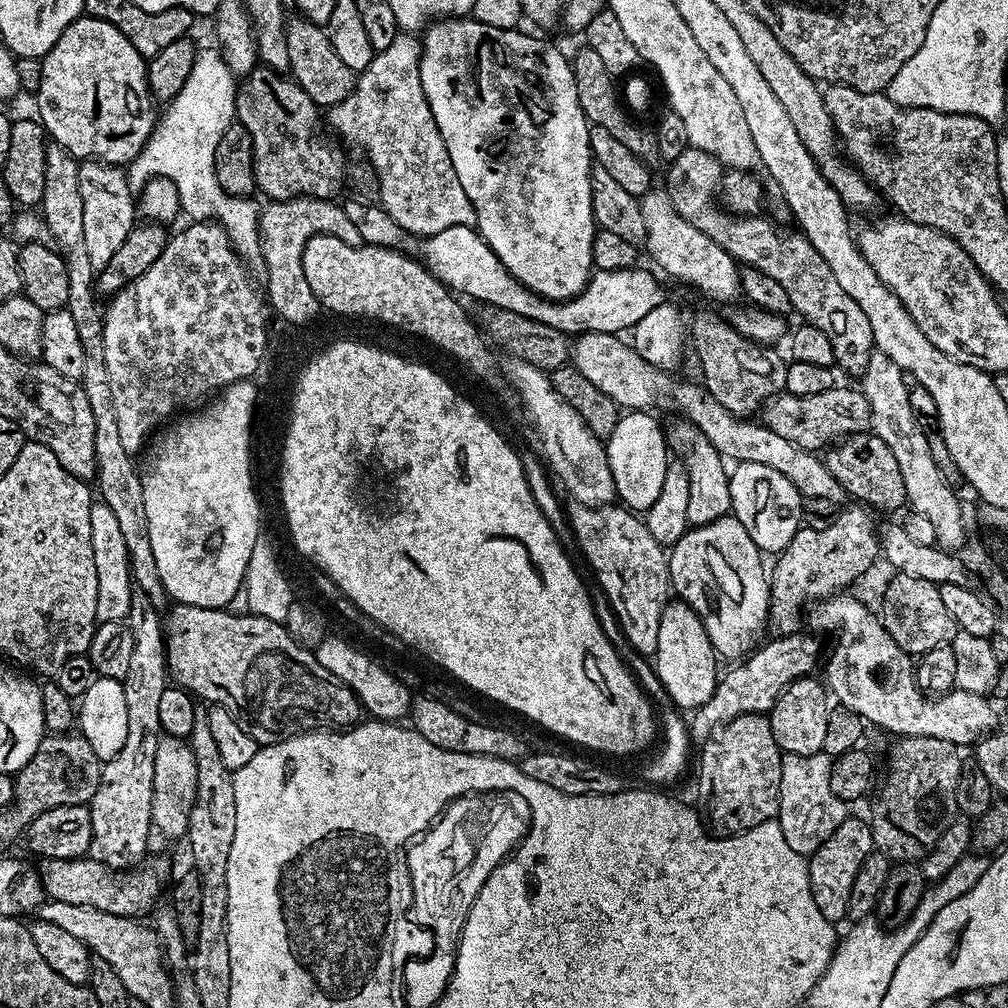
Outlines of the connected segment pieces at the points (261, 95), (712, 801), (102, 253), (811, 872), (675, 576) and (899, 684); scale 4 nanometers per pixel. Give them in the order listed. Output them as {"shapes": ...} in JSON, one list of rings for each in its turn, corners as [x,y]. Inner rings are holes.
{"shapes":[[[[263,66],[253,68],[239,81],[236,90],[236,120],[246,126],[246,134],[250,134],[254,150],[254,178],[259,195],[268,196],[264,198],[269,201],[293,200],[299,196],[335,201],[336,195],[344,192],[345,149],[335,139],[332,141],[324,137],[321,109],[295,80]]],[[[755,712],[754,714],[742,714],[734,718],[730,723],[723,724],[722,727],[711,738],[703,741],[702,748],[704,753],[700,756],[700,804],[703,815],[707,823],[711,825],[721,837],[739,836],[741,832],[748,832],[754,826],[762,822],[773,819],[780,810],[780,783],[782,782],[782,753],[778,742],[774,742],[774,730],[772,729],[771,719],[767,715]]],[[[86,160],[78,170],[78,190],[82,194],[83,255],[88,257],[93,270],[99,270],[114,258],[118,246],[126,242],[126,234],[137,223],[137,201],[134,190],[128,185],[128,174],[115,164],[101,164],[99,160]]],[[[849,818],[818,846],[818,850],[812,853],[808,860],[808,877],[814,894],[816,908],[822,910],[822,918],[825,922],[836,926],[838,922],[847,917],[848,899],[850,898],[850,886],[854,886],[854,877],[858,874],[858,866],[866,862],[866,858],[874,851],[872,843],[872,825],[867,819],[855,820]]],[[[731,514],[706,525],[689,527],[684,537],[671,545],[668,552],[668,578],[671,591],[687,603],[701,619],[717,657],[724,659],[725,656],[728,662],[736,662],[749,655],[761,639],[759,636],[764,624],[766,628],[769,623],[770,580],[766,575],[766,564],[764,568],[760,559],[762,559],[760,547],[750,538],[747,523]]],[[[848,595],[829,596],[827,600],[817,603],[806,616],[806,624],[820,632],[832,632],[835,628],[840,631],[840,637],[836,640],[837,648],[833,650],[824,672],[825,685],[837,703],[854,710],[854,714],[858,714],[869,725],[877,724],[878,727],[893,732],[893,737],[896,738],[933,736],[942,738],[942,742],[950,742],[957,746],[972,746],[997,727],[996,712],[984,701],[987,699],[981,693],[953,690],[933,698],[917,688],[913,657],[903,652],[898,642],[894,642],[894,638],[890,638],[890,634],[884,628],[883,619],[877,613],[875,616],[858,597]]]]}

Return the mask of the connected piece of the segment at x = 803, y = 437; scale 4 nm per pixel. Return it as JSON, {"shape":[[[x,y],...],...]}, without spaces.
{"shape":[[[835,386],[820,394],[806,397],[795,397],[794,394],[783,391],[763,405],[762,422],[770,430],[774,430],[774,434],[786,438],[786,442],[794,442],[794,446],[815,453],[827,449],[846,436],[869,431],[872,426],[870,404],[856,386]]]}

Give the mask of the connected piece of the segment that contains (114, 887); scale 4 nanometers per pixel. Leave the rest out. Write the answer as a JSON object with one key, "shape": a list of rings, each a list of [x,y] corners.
{"shape":[[[81,858],[78,860],[46,860],[38,864],[40,881],[44,895],[48,900],[70,902],[70,906],[90,906],[110,914],[129,918],[144,918],[157,907],[156,899],[160,896],[160,887],[168,876],[168,864],[164,860],[152,860],[133,867],[129,876],[115,876],[113,869],[103,859]]]}

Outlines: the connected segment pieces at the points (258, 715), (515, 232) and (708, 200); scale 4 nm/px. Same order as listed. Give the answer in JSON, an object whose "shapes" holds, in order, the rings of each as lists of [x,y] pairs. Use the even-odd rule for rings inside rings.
{"shapes":[[[[173,603],[171,607],[172,609],[166,612],[166,653],[168,671],[171,679],[175,681],[179,687],[185,688],[187,692],[195,694],[201,701],[203,701],[202,699],[209,700],[207,702],[209,705],[230,710],[230,714],[233,718],[256,739],[257,745],[276,744],[279,740],[289,740],[290,737],[299,736],[305,732],[315,732],[317,730],[347,730],[361,723],[362,709],[360,707],[360,699],[344,685],[342,678],[338,678],[330,670],[326,670],[326,666],[322,666],[322,662],[318,662],[318,658],[313,649],[299,644],[299,642],[288,633],[285,625],[281,623],[281,621],[262,618],[261,616],[251,614],[247,616],[235,616],[223,608],[203,608],[202,606],[190,606],[189,604],[177,603]]],[[[440,18],[429,23],[423,33],[420,50],[422,90],[426,94],[426,102],[430,102],[430,114],[434,114],[434,122],[438,122],[438,134],[442,134],[442,142],[446,142],[446,154],[450,154],[454,174],[458,174],[458,182],[462,182],[462,190],[466,190],[466,198],[470,198],[474,206],[476,231],[490,246],[490,250],[498,254],[502,266],[506,266],[508,273],[529,291],[555,302],[573,300],[583,292],[588,284],[588,277],[593,271],[592,243],[598,231],[598,225],[592,213],[594,161],[588,137],[590,125],[578,102],[578,86],[574,82],[569,57],[567,55],[564,57],[554,45],[547,44],[536,36],[527,36],[526,33],[520,31],[516,28],[486,26],[471,18]]],[[[689,146],[677,160],[669,163],[668,185],[666,191],[670,202],[674,202],[674,210],[686,218],[706,238],[714,238],[722,250],[729,252],[736,259],[737,265],[757,268],[762,274],[770,274],[782,290],[790,298],[793,309],[801,312],[807,323],[818,326],[826,338],[830,338],[830,346],[834,346],[835,367],[841,372],[862,374],[870,362],[874,345],[870,321],[862,314],[858,302],[842,290],[838,278],[834,278],[830,266],[826,266],[826,258],[814,250],[814,246],[802,234],[796,236],[779,236],[770,221],[759,216],[733,216],[725,210],[719,199],[720,183],[725,174],[724,165],[710,154]]]]}

